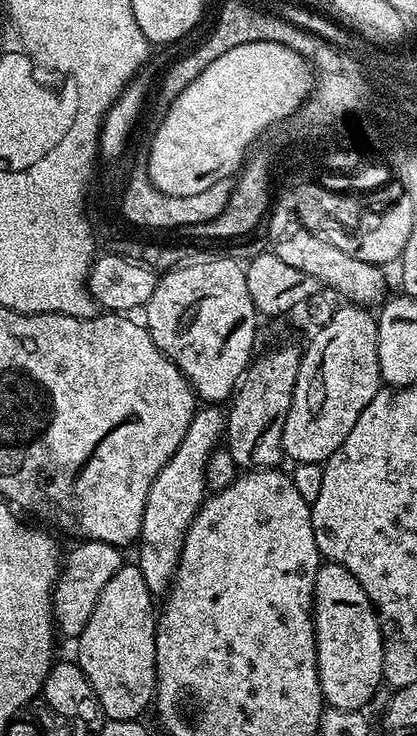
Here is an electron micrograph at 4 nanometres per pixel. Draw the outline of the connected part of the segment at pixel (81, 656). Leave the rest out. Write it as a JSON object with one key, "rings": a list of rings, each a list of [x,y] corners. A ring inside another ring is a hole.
{"rings":[[[125,562],[102,586],[102,594],[98,594],[94,610],[75,641],[75,663],[86,674],[90,686],[100,703],[100,710],[108,720],[140,720],[143,712],[149,711],[156,694],[156,617],[157,609],[152,609],[153,592],[147,588],[142,570],[135,563]]]}

